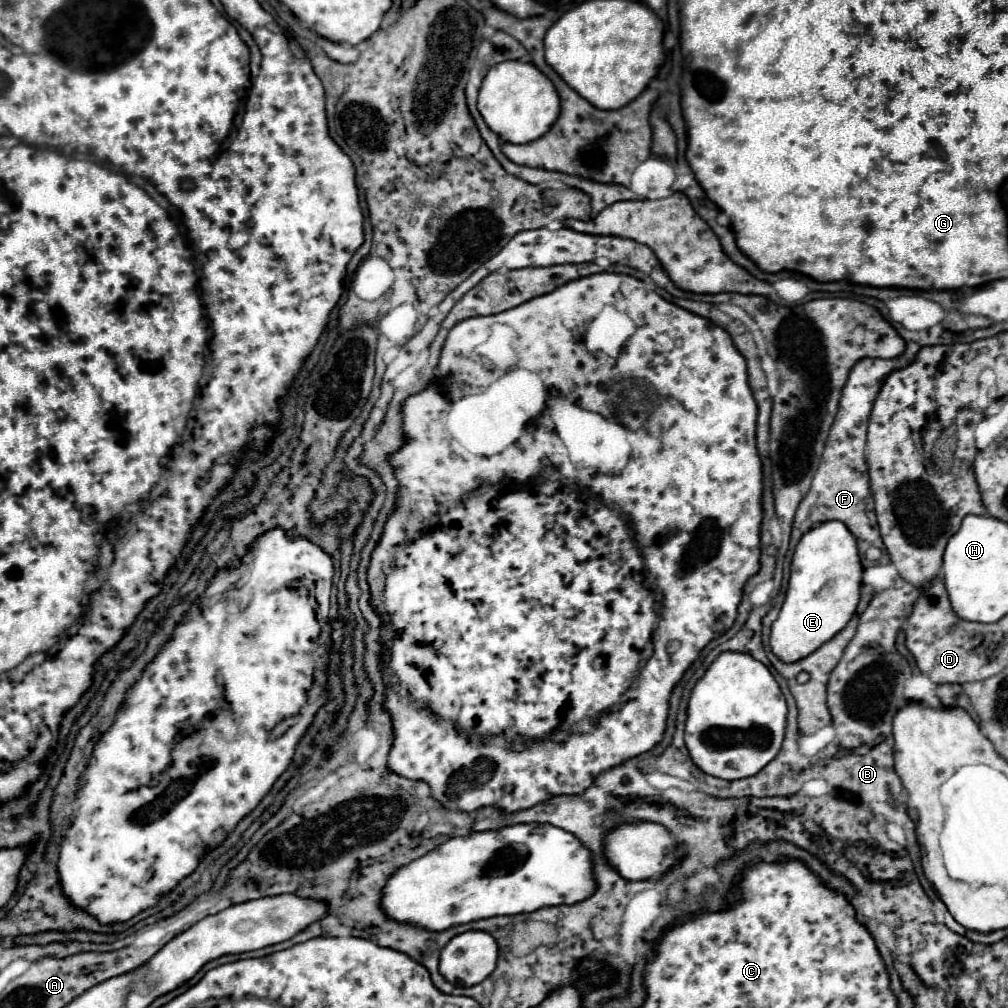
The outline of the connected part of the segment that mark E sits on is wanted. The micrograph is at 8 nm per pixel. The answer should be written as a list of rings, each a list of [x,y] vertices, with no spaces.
[[[823,522],[803,534],[793,552],[785,602],[771,626],[769,644],[773,654],[783,662],[797,662],[843,630],[859,604],[861,574],[857,540],[841,522]]]

